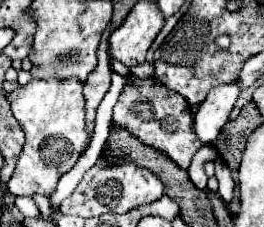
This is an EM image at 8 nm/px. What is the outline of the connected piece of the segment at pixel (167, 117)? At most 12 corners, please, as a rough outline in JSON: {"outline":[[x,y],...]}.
{"outline":[[129,79],[113,123],[181,169],[203,145],[187,101]]}

